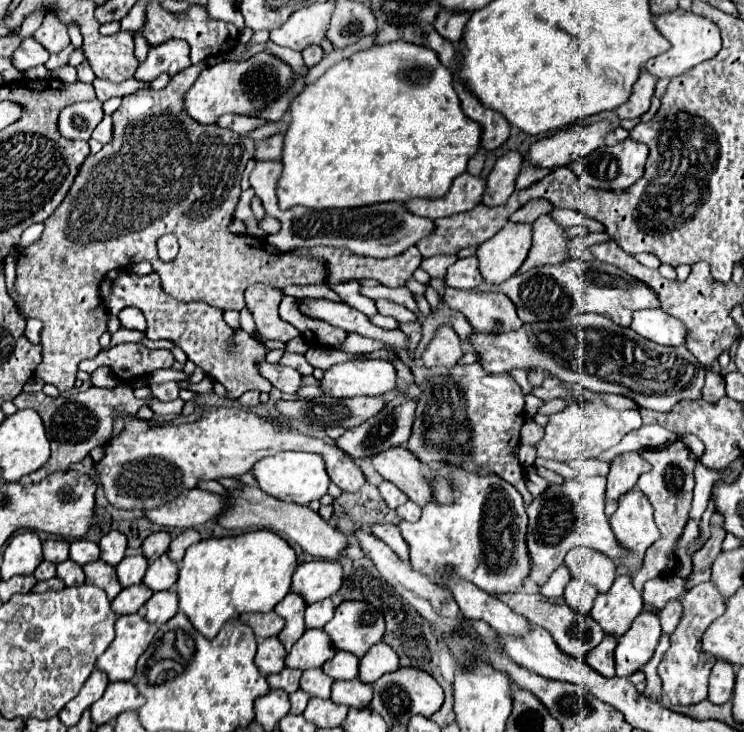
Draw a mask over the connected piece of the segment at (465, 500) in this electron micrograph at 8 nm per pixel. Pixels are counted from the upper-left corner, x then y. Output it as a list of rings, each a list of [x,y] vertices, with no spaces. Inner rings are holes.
[[[450,467],[450,471],[454,475],[454,493],[456,493],[453,503],[438,504],[436,499],[432,499],[432,503],[422,509],[420,521],[416,523],[400,521],[398,525],[400,533],[404,535],[404,541],[410,547],[410,563],[416,567],[416,571],[426,575],[434,583],[438,577],[436,569],[450,565],[456,569],[456,575],[460,579],[472,581],[474,585],[492,595],[514,593],[524,583],[530,571],[530,557],[524,543],[528,515],[520,493],[510,483],[502,481],[496,475],[470,475],[460,467]]]

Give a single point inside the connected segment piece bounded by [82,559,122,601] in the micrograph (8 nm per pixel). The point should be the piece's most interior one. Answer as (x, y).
(98, 573)

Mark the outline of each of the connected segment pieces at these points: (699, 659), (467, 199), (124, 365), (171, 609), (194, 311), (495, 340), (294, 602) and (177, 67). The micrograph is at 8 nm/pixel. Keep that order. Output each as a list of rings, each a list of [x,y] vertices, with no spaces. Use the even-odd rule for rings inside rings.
[[[702,583],[698,587],[694,587],[692,591],[688,591],[682,599],[684,605],[684,613],[682,619],[678,623],[678,627],[674,629],[674,633],[670,635],[670,649],[664,653],[660,665],[658,665],[658,677],[662,679],[662,697],[666,697],[672,705],[692,705],[692,703],[700,703],[708,697],[708,677],[712,671],[712,665],[716,663],[716,659],[712,659],[712,655],[704,653],[700,647],[700,639],[704,635],[704,631],[708,629],[708,625],[720,617],[726,609],[726,599],[720,597],[720,593],[716,591],[714,583]]]
[[[462,173],[454,179],[450,191],[442,199],[410,199],[404,203],[404,207],[412,211],[412,215],[436,221],[440,217],[450,217],[474,209],[482,201],[484,189],[486,183],[482,177]]]
[[[122,343],[108,351],[100,351],[94,359],[82,361],[80,371],[94,373],[98,367],[110,367],[120,383],[132,383],[156,369],[170,369],[174,357],[168,349],[146,349],[140,343]]]
[[[174,589],[158,591],[150,597],[150,601],[144,605],[144,617],[150,623],[166,623],[178,613],[178,595]]]
[[[130,271],[120,273],[110,285],[110,297],[108,301],[104,301],[104,305],[110,315],[118,315],[124,307],[130,305],[138,307],[148,321],[146,337],[153,341],[166,339],[178,345],[186,353],[186,357],[194,361],[196,367],[200,367],[216,383],[224,385],[226,395],[230,399],[238,399],[242,393],[252,389],[270,393],[272,383],[258,373],[258,361],[264,359],[266,355],[264,345],[246,331],[232,331],[224,323],[220,309],[210,307],[202,301],[182,303],[172,299],[170,295],[164,293],[160,277],[156,273],[148,275],[136,275]],[[230,347],[234,349],[230,351]]]
[[[582,313],[562,321],[530,323],[498,335],[472,331],[470,345],[484,371],[490,371],[490,375],[510,373],[512,369],[540,369],[558,377],[562,383],[576,383],[594,393],[624,395],[640,409],[660,413],[672,411],[680,399],[700,399],[706,375],[706,369],[684,345],[656,345],[598,313]]]
[[[288,593],[276,607],[274,611],[286,619],[286,627],[282,629],[282,633],[278,635],[278,639],[284,643],[284,647],[290,651],[292,645],[300,639],[300,635],[304,633],[304,609],[306,603],[302,599],[302,595],[298,593]]]
[[[172,39],[168,43],[158,45],[158,47],[150,47],[148,57],[138,67],[134,79],[150,83],[160,73],[168,73],[172,77],[172,75],[176,75],[176,73],[180,73],[192,65],[188,53],[190,53],[188,43],[184,43],[180,39]]]

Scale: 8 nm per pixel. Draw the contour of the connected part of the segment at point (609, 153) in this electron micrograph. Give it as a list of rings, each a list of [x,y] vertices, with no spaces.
[[[626,139],[614,147],[598,147],[592,155],[586,155],[586,157],[574,161],[572,171],[576,173],[580,183],[586,187],[620,191],[620,189],[628,189],[632,183],[636,183],[640,179],[640,175],[644,173],[646,157],[648,157],[648,147],[644,143]]]

